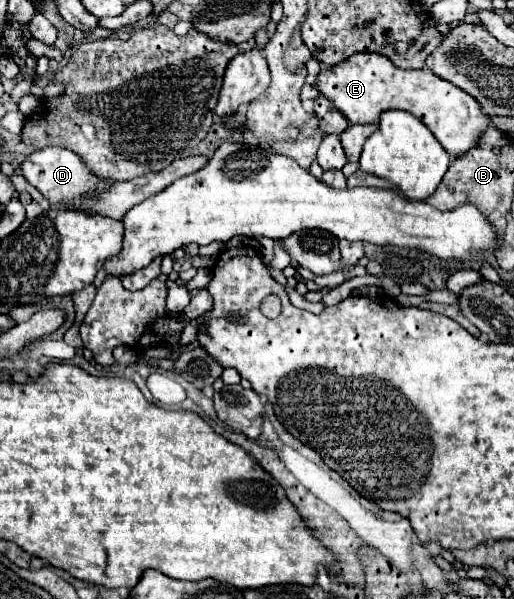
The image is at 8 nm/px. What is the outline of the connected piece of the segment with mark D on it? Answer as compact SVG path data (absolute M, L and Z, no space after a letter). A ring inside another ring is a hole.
M48 146L42 150L32 152L30 156L26 156L26 160L20 164L24 178L36 188L40 190L50 204L56 202L70 202L72 198L80 198L80 194L86 194L88 190L102 190L104 186L108 186L106 180L96 178L80 160L80 156L76 156L70 150L58 148L58 146Z

